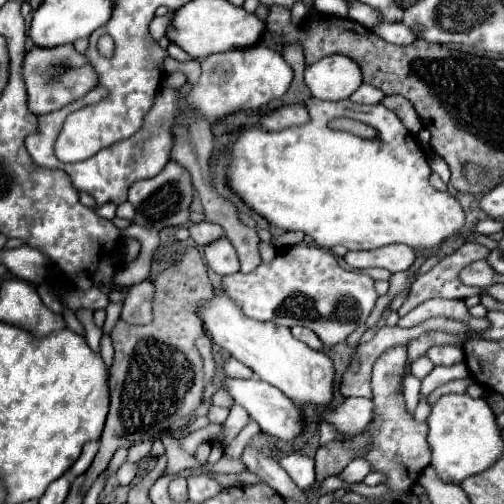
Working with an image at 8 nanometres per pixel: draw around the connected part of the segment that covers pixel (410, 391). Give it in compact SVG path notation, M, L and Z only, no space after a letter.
M408 374L404 378L404 400L408 410L414 410L418 404L418 396L420 396L420 380L412 374Z

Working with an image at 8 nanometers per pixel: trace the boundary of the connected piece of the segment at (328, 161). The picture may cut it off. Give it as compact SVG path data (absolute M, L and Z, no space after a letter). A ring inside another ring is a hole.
M308 98L306 108L310 120L304 126L290 126L288 130L278 132L250 128L244 130L234 142L232 158L226 170L228 188L246 206L264 216L268 224L284 232L304 232L312 236L320 248L332 248L340 244L348 250L374 250L386 246L386 242L404 242L416 250L436 248L442 240L460 232L464 226L464 210L460 202L448 192L438 192L430 186L428 178L432 170L426 154L416 142L416 136L408 134L392 110L382 104L360 106L350 100L324 102L318 98ZM338 116L370 124L378 132L378 138L364 140L348 132L330 130L328 122Z

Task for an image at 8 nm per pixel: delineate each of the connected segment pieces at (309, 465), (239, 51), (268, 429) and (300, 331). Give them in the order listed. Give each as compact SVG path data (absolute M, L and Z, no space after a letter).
M294 452L294 454L288 454L288 456L280 458L280 466L288 472L288 476L302 490L306 490L314 484L314 460L310 456Z
M260 44L250 48L236 48L204 58L202 76L198 84L192 86L192 92L188 94L188 104L198 108L212 124L220 120L224 114L242 108L258 108L268 104L272 98L282 98L290 82L292 82L292 68L286 64L286 60L278 50Z
M222 378L222 388L232 396L232 400L236 404L240 404L250 414L250 418L254 422L258 422L262 432L272 434L286 442L302 432L302 418L300 418L298 408L294 406L294 402L286 394L282 394L278 388L272 388L268 382L262 382L256 378L248 378L248 380Z
M294 326L294 328L292 328L292 334L294 334L298 340L306 342L312 350L322 350L322 342L320 342L320 338L318 338L312 330L302 328L302 326Z

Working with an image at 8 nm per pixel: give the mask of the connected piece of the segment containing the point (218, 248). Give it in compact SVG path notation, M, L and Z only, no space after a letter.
M222 236L216 242L210 242L208 246L204 246L204 256L208 260L208 266L220 276L236 274L240 270L236 250L232 248L232 244L226 236Z

